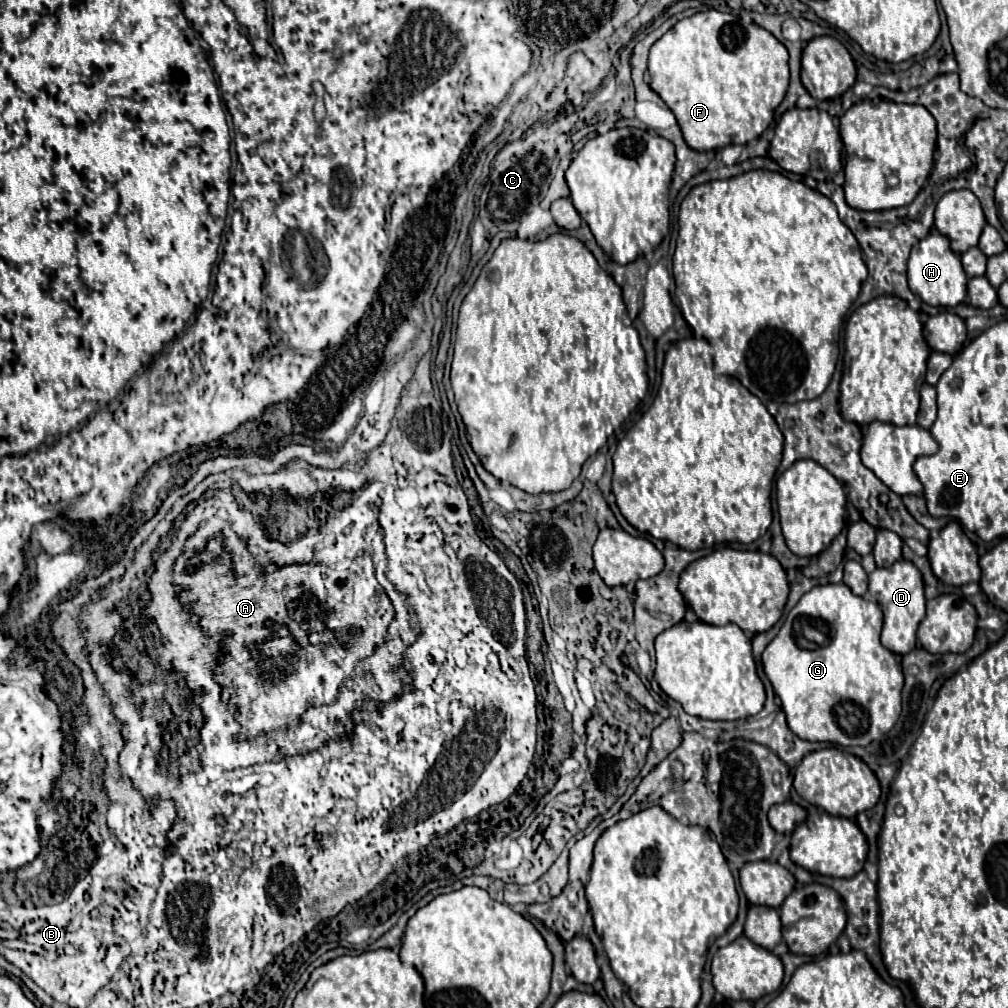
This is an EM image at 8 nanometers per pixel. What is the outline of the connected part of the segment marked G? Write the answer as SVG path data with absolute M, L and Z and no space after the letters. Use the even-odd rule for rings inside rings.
M844 583L818 585L812 587L806 595L802 595L796 607L788 613L774 641L762 653L762 669L782 701L782 711L786 713L788 727L790 731L794 731L794 735L806 741L824 741L842 747L850 747L850 745L864 747L880 739L884 733L888 733L894 727L900 715L900 693L904 685L904 675L896 657L882 647L880 631L882 631L880 607L872 601L866 601L864 597L854 595L850 587L846 587ZM792 617L812 617L832 625L834 631L828 645L816 649L798 647L792 635Z

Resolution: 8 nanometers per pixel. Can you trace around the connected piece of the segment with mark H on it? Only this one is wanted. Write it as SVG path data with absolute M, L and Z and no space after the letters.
M932 231L928 237L918 241L912 247L908 259L908 285L914 295L918 295L924 303L934 307L954 307L966 301L966 283L968 275L960 263L960 257L950 249L950 243L944 235Z

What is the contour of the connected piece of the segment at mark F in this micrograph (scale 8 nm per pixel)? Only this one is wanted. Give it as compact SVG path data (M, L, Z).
M710 9L710 11L704 11L704 13L696 13L692 17L686 17L682 21L678 21L668 33L664 33L652 47L650 47L650 57L648 57L648 77L650 77L650 89L656 91L660 95L660 99L666 103L666 107L674 113L680 129L682 129L682 135L684 135L684 141L690 149L694 151L712 151L712 149L722 149L730 143L738 143L738 145L744 145L756 137L762 135L762 131L770 125L772 121L772 115L774 115L774 109L782 103L784 95L786 95L786 89L788 89L788 51L786 47L774 39L774 35L770 35L770 31L758 27L756 23L748 23L748 25L742 25L742 21L736 17L736 15L730 15L730 13L722 13L722 11L716 11L716 9Z

